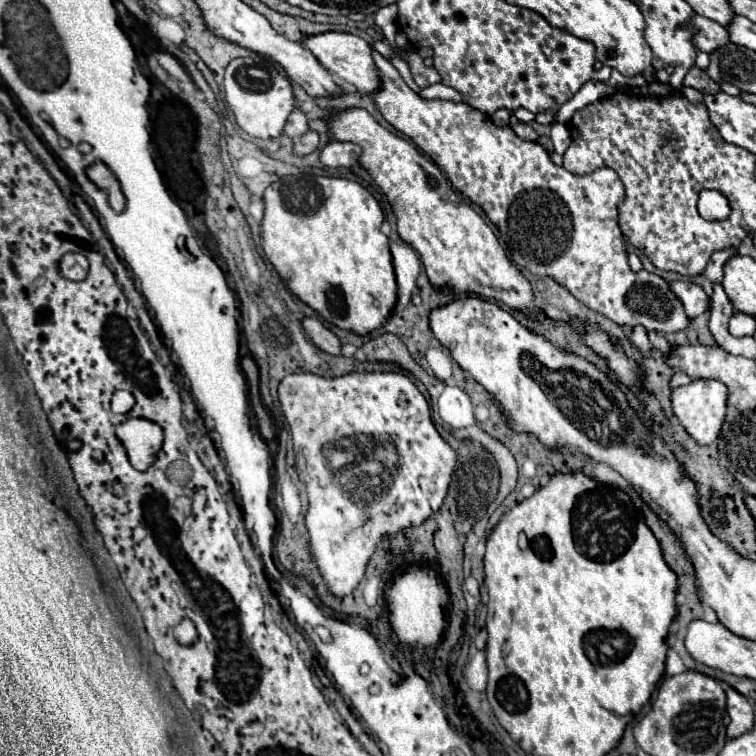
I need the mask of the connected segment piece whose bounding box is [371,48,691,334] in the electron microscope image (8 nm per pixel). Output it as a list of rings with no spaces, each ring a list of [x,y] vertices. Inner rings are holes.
[[[371,48],[375,66],[379,70],[381,86],[373,92],[375,104],[383,118],[409,136],[451,180],[451,184],[467,196],[473,204],[481,206],[487,218],[499,228],[499,236],[505,242],[511,258],[517,266],[527,268],[535,276],[549,276],[563,288],[567,288],[579,302],[591,310],[607,316],[619,326],[643,326],[655,332],[677,332],[685,330],[691,318],[685,314],[681,300],[671,292],[665,278],[647,270],[633,272],[627,264],[625,238],[619,228],[617,206],[625,198],[625,188],[619,176],[611,168],[595,170],[587,176],[575,176],[563,166],[553,164],[547,150],[539,142],[521,140],[511,126],[495,126],[491,118],[465,102],[447,100],[423,100],[415,94],[399,76],[397,68]],[[569,214],[571,214],[571,240],[569,240]]]

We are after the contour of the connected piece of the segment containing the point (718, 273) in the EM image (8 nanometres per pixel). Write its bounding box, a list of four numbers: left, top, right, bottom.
[705,248,735,284]

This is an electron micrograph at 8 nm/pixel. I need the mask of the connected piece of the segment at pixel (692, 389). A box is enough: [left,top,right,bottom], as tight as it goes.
[671,380,727,446]

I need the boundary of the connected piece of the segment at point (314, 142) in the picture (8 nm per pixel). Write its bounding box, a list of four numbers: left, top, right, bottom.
[293,130,319,156]

